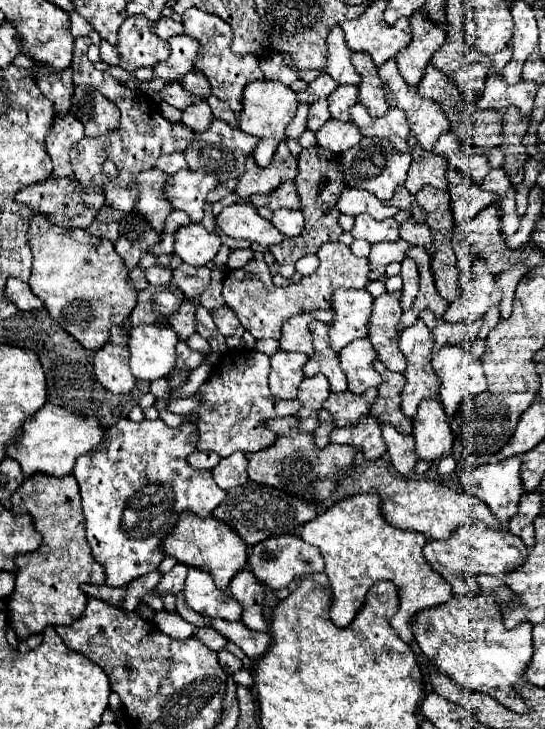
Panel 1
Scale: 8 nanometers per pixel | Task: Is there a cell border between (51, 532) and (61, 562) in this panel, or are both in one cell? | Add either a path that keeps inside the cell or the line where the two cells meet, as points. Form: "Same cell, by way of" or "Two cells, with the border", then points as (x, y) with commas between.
Same cell, by way of (64, 546)

